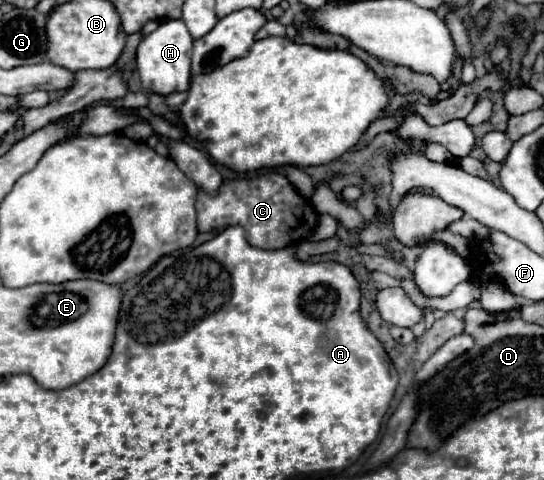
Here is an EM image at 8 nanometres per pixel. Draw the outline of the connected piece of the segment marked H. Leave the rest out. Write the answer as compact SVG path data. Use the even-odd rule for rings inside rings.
M181 19L163 21L153 33L145 35L137 47L137 73L141 85L157 95L187 91L191 81L191 51L193 51L193 37L189 35L185 23Z

